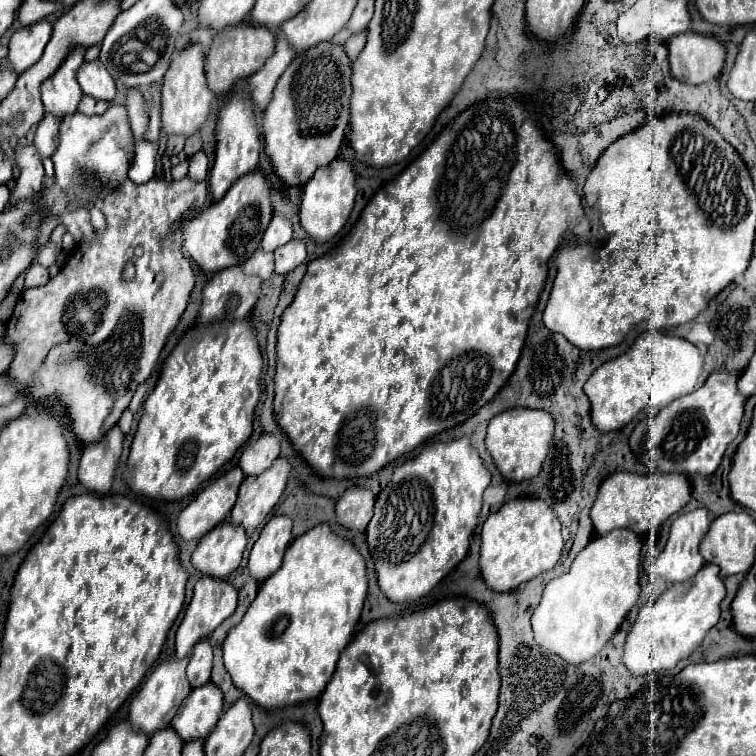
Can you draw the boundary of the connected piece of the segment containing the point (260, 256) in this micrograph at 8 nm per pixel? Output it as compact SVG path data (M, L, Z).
M256 249L256 253L244 263L244 273L258 275L260 279L270 279L274 273L274 255Z

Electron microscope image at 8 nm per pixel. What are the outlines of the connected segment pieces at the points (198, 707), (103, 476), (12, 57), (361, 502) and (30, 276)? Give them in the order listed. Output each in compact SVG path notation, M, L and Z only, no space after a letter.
M202 685L194 689L180 705L180 713L176 713L176 721L172 721L172 729L184 739L206 739L214 729L216 721L222 715L222 691L214 685Z
M114 425L100 443L88 445L84 449L78 467L78 479L84 487L102 495L110 491L112 477L116 473L118 459L122 453L122 439L122 431Z
M38 21L12 35L8 61L10 61L12 69L16 69L18 75L24 73L28 67L32 67L42 57L50 35L52 35L50 21Z
M352 487L336 503L336 519L342 527L352 531L366 531L368 521L372 519L374 493L370 489Z
M32 263L24 275L26 275L26 287L40 287L50 279L50 271L40 263Z

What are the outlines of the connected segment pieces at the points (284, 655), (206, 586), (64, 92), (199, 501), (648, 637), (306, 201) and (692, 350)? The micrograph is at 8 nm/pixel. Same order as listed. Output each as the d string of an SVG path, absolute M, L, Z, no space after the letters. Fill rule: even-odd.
M316 525L300 535L288 547L282 567L260 583L260 593L248 607L244 619L224 639L224 665L234 685L268 711L318 697L332 679L340 653L355 635L366 589L366 563L350 541L334 535L328 525Z
M200 577L200 581L194 587L192 601L186 609L186 615L176 631L176 659L184 659L188 651L200 641L206 639L224 619L228 619L236 609L236 589L226 579L212 579L212 577Z
M76 47L60 65L60 69L42 83L44 109L58 119L76 113L76 105L82 99L82 89L76 81L76 69L84 63L84 47Z
M240 467L230 469L202 489L196 499L178 515L178 533L184 541L198 541L204 533L224 523L236 503L238 487L244 481Z
M704 565L692 579L688 579L686 583L672 585L656 599L652 617L648 617L644 627L640 625L642 631L628 635L628 645L624 649L622 663L632 675L640 677L674 669L682 659L690 657L692 651L702 643L708 629L714 627L720 619L720 601L726 595L718 571L720 569L716 569L716 565Z
M334 159L328 167L320 167L314 177L304 185L302 205L300 205L300 225L306 229L310 239L316 243L330 241L348 221L356 197L356 175L350 163Z
M648 331L640 335L626 353L602 363L586 381L584 393L592 405L592 425L600 433L608 433L622 429L646 407L662 409L676 397L698 389L700 369L702 357L690 341L662 331Z

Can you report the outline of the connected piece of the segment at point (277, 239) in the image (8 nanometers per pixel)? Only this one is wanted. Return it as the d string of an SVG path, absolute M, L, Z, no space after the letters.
M274 215L262 237L262 249L274 251L276 247L288 243L290 239L292 239L292 223L286 217Z

